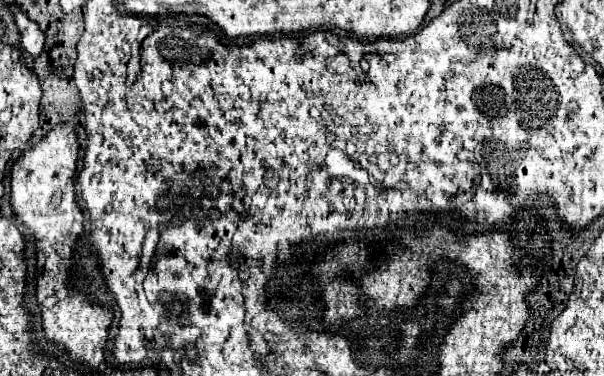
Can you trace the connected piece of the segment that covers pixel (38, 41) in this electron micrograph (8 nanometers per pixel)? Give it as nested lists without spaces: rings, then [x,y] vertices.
[[[21,19],[17,23],[19,23],[19,29],[21,29],[21,45],[23,45],[23,49],[37,57],[43,51],[43,45],[45,45],[43,31],[31,19]]]

